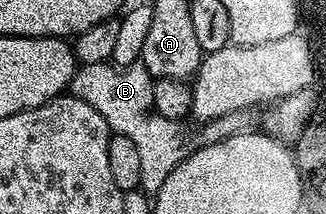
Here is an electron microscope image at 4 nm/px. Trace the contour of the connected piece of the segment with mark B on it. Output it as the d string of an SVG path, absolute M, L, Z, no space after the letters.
M112 62L86 63L78 68L68 86L68 90L75 97L99 109L103 121L111 124L116 134L125 135L135 141L135 149L139 153L140 190L146 193L163 189L163 181L167 181L171 169L178 167L194 151L195 143L197 147L206 147L209 143L218 143L238 134L246 126L246 116L236 111L209 123L200 124L196 128L197 141L193 143L184 122L168 119L153 110L153 80L146 67L140 65L119 67Z

